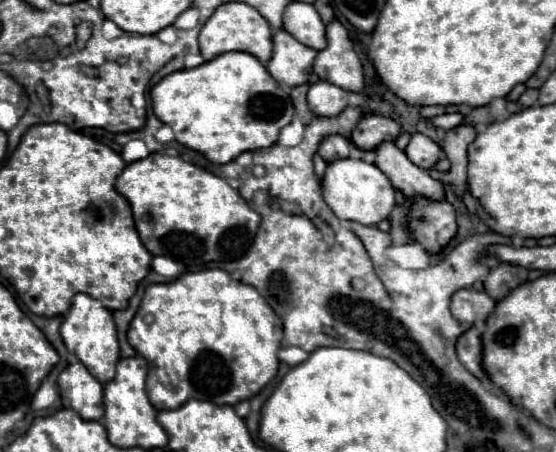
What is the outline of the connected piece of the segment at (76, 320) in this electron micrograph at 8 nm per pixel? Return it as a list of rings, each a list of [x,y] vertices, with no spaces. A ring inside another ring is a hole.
[[[86,293],[74,295],[74,301],[70,305],[70,311],[66,313],[66,317],[64,317],[62,325],[60,325],[60,335],[64,339],[66,349],[70,353],[74,353],[84,363],[84,367],[100,383],[108,383],[110,379],[114,379],[116,363],[120,359],[116,325],[114,325],[112,313],[106,307],[102,307],[102,303],[98,303],[98,299],[86,295]]]

